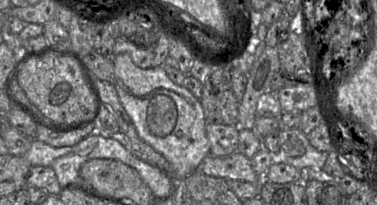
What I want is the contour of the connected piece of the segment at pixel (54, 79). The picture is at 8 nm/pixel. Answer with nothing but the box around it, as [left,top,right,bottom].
[18,53,95,122]

